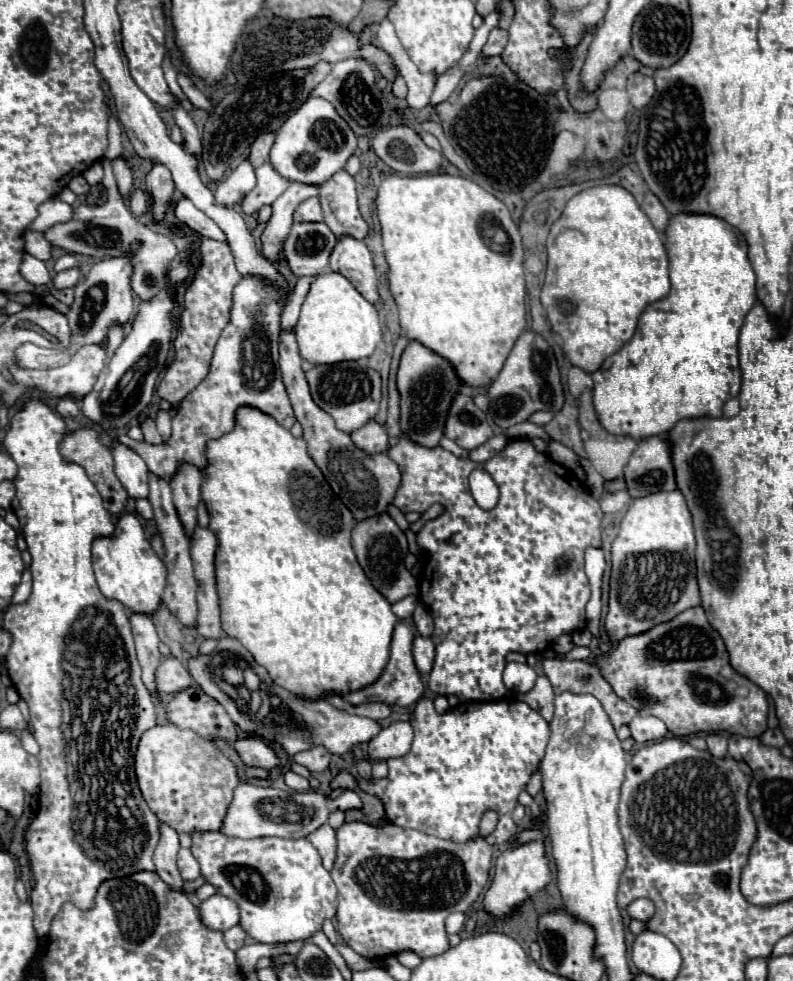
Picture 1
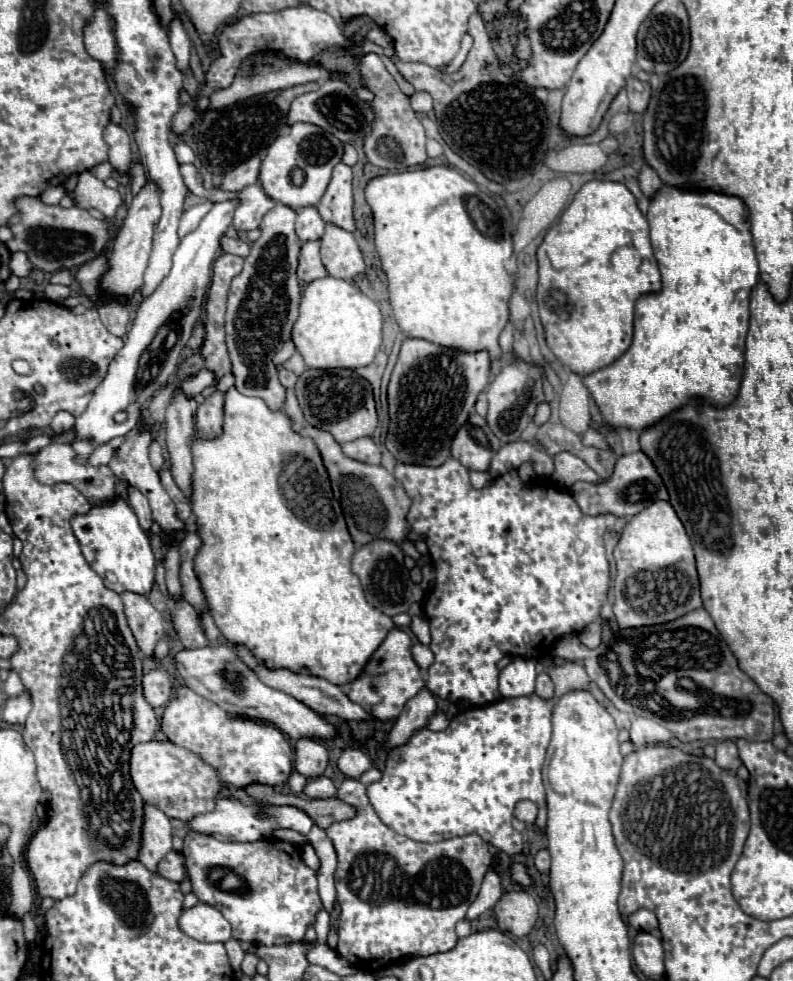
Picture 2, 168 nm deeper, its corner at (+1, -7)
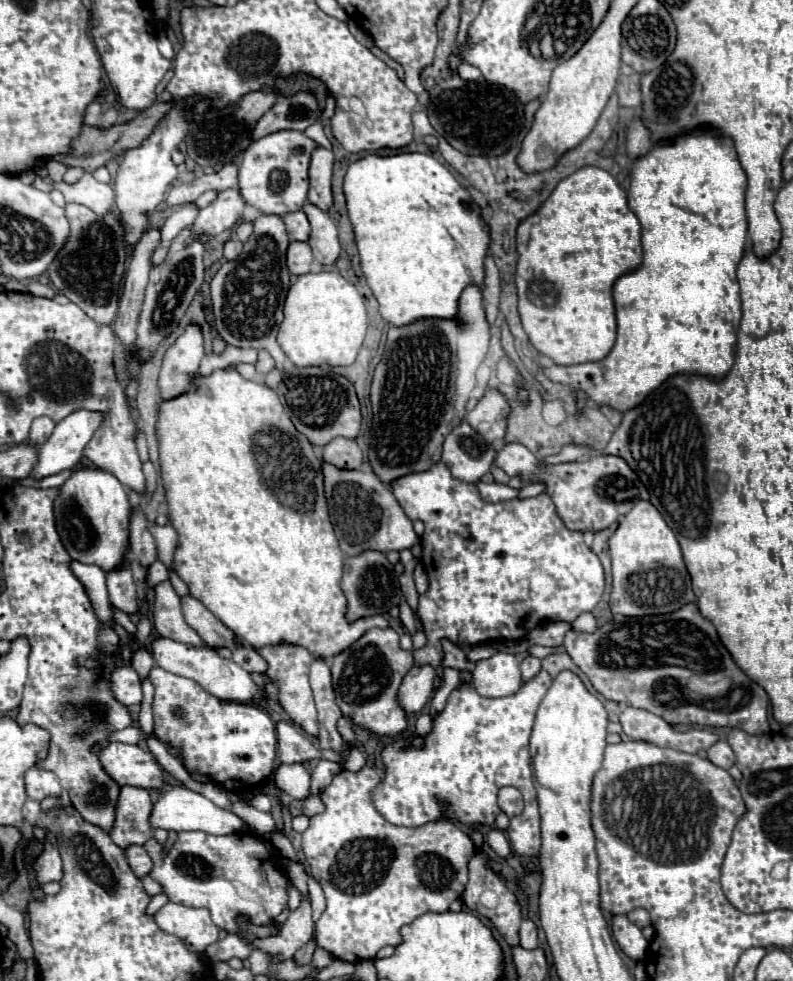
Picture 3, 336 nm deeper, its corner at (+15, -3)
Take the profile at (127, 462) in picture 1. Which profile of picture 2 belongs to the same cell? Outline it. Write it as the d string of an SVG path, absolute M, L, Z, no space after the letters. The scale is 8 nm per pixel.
M129 486L129 488L127 488L127 500L129 500L131 508L133 508L135 514L137 514L141 528L143 528L143 530L149 530L149 526L153 524L153 520L151 520L151 508L149 508L147 498L145 498L135 486Z

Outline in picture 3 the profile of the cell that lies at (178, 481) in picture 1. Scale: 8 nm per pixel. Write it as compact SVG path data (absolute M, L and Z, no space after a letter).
M189 324L175 344L165 352L159 374L159 392L163 400L175 398L191 388L199 362L205 356L203 330L199 324Z

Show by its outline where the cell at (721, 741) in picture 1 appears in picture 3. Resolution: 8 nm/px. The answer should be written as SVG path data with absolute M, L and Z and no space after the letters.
M725 740L713 744L713 746L707 750L707 754L709 754L709 760L711 760L715 766L721 766L721 768L725 768L725 770L729 770L729 768L735 764L735 754L733 754L731 746L729 746Z

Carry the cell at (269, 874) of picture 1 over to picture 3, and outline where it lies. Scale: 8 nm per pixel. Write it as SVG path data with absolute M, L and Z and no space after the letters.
M181 832L169 850L165 850L163 844L159 844L155 838L147 840L143 848L149 852L153 860L153 868L149 876L161 884L163 894L167 894L171 902L179 902L195 908L207 908L211 912L213 922L225 932L239 932L237 916L241 914L255 924L271 924L287 904L287 880L277 870L277 866L273 866L271 852L263 846L259 838L247 834L213 836L207 832Z

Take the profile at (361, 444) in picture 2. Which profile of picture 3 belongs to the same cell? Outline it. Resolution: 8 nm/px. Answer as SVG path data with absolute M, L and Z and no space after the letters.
M337 438L331 440L327 446L323 446L323 462L345 470L359 470L363 462L363 454L355 440Z

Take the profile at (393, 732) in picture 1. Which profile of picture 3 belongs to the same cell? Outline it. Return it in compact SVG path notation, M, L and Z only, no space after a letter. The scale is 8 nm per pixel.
M413 666L407 676L403 678L403 684L399 688L399 702L407 712L421 712L427 700L433 694L433 680L435 680L435 668L425 666Z

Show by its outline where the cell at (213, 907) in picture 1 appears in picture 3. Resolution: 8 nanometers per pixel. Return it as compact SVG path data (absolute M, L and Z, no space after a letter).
M167 902L153 916L157 926L183 940L191 952L205 952L205 948L219 938L219 928L213 924L205 908L189 908L177 902Z

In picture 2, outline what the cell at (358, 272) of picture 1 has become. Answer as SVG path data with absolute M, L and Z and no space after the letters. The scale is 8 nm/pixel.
M331 224L325 226L325 236L321 238L321 258L329 276L347 282L353 282L367 268L355 236Z

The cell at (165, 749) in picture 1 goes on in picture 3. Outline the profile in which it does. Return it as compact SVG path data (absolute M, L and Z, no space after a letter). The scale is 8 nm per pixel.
M109 742L99 752L101 766L119 786L139 786L145 790L161 790L163 768L149 750L139 746Z

